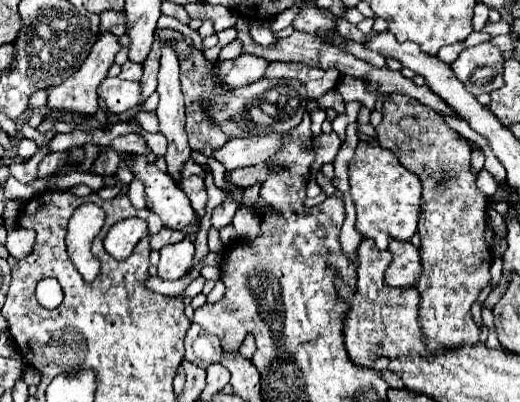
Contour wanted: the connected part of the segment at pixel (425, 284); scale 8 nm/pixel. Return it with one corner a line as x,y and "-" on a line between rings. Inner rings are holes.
390,94
390,98
382,106
382,122
376,126
376,140
382,148
388,148
396,154
400,164
414,172
422,182
422,216
418,222
418,234
422,236
420,256
424,262
424,272
414,284
422,292
420,304
420,324
422,334
432,350
438,348
454,348
458,344
474,344
478,342
480,328
472,318
470,306
478,300
480,290
490,282
490,266
492,266
492,250
484,242
486,232
486,210
488,198
478,190
476,178
478,174
470,166
472,144
456,130
452,130
446,120
428,106
402,96

